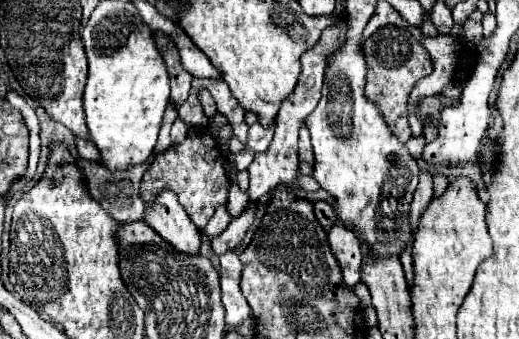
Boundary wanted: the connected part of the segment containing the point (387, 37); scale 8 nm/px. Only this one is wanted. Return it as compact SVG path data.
M384 26L376 30L366 42L364 42L364 54L368 64L368 82L366 82L366 96L372 102L378 102L386 122L392 126L394 134L406 142L412 137L412 131L408 122L408 96L414 88L414 84L428 76L432 72L432 60L428 50L412 38L412 34L404 28L396 26Z

